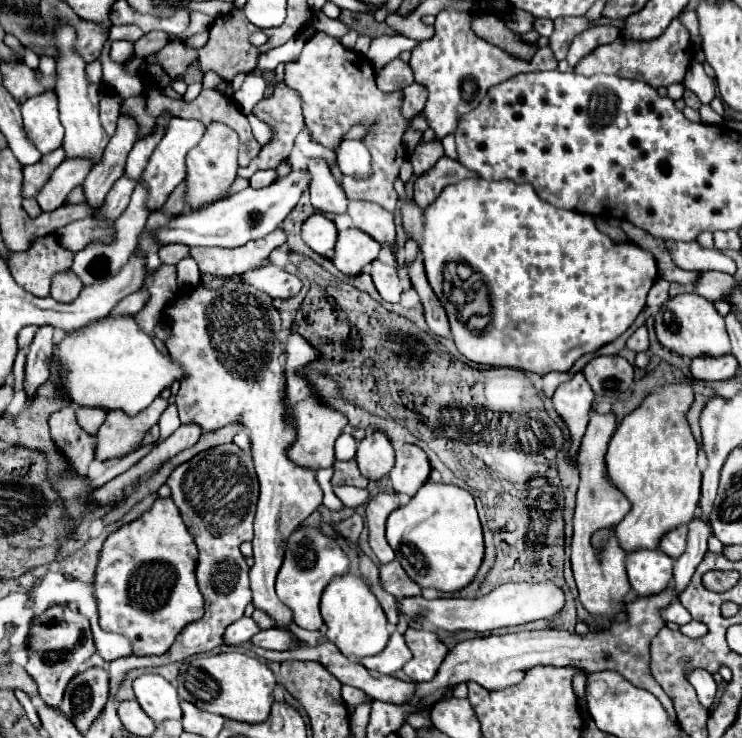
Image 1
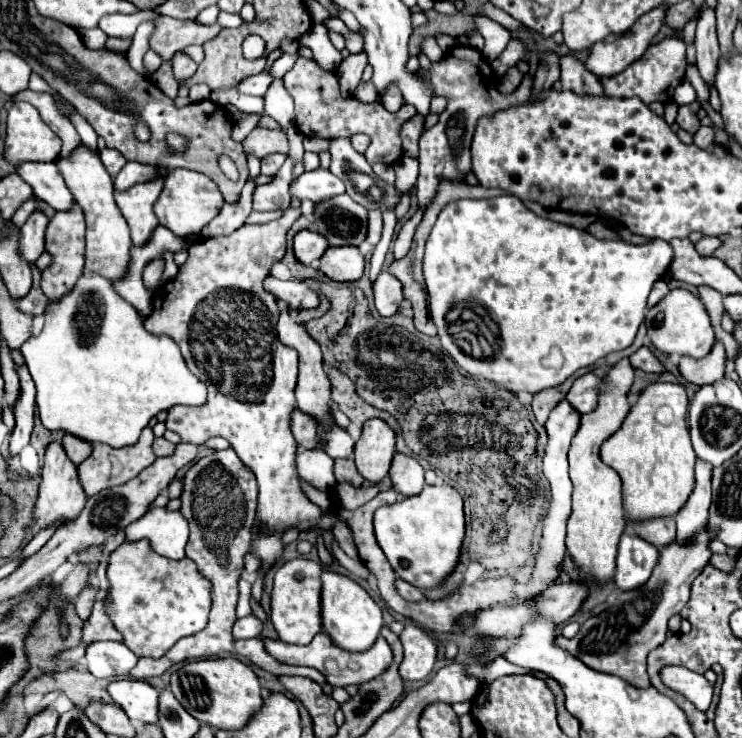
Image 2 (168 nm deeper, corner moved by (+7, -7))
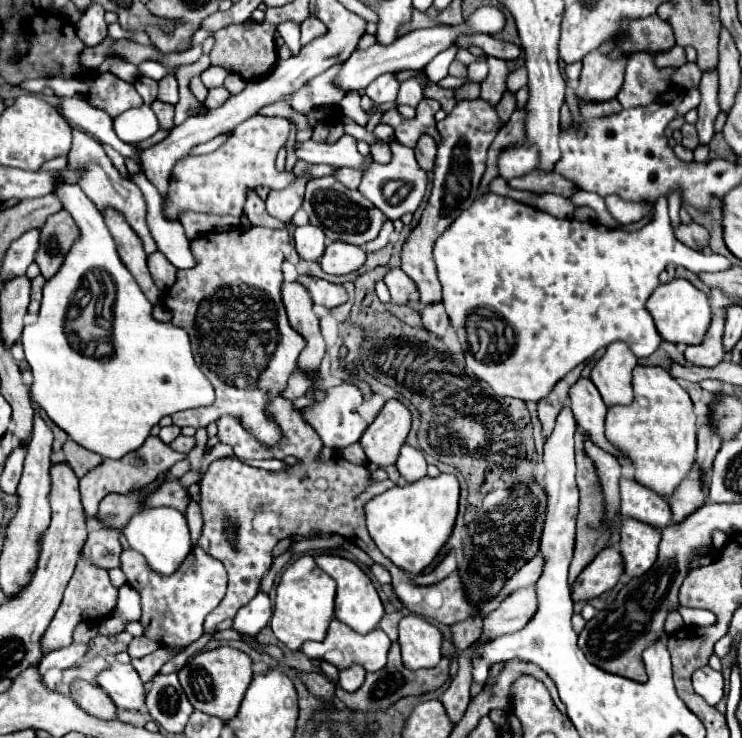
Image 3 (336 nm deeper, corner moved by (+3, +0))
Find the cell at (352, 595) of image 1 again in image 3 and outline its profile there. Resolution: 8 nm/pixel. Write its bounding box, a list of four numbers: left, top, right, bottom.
[315,554,385,634]

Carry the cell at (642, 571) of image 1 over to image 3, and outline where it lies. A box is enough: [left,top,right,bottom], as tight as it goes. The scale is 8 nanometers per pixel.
[619,518,661,578]

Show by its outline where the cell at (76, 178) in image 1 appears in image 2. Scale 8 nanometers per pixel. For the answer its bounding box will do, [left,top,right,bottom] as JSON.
[19,213,49,263]

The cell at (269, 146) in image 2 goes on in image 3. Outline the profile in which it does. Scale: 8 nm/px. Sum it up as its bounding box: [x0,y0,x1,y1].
[165,116,295,220]

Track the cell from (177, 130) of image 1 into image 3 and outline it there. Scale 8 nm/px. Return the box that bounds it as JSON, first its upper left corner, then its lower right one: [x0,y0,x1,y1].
[67,128,157,254]

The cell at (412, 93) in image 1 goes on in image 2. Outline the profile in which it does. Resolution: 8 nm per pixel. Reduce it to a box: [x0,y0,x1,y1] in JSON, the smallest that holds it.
[401,115,423,157]

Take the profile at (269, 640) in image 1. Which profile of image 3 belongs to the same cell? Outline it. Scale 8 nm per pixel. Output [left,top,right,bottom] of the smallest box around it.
[301,618,391,672]

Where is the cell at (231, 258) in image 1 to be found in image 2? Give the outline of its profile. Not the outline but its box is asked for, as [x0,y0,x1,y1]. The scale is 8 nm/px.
[145,207,321,567]

